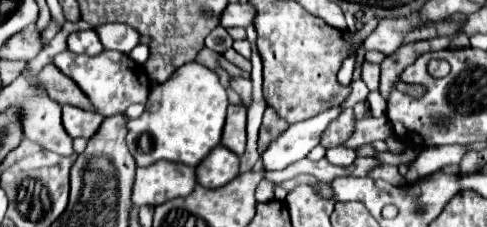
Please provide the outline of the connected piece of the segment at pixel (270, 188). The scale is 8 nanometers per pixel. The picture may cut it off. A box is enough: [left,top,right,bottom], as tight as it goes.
[256,180,274,202]

